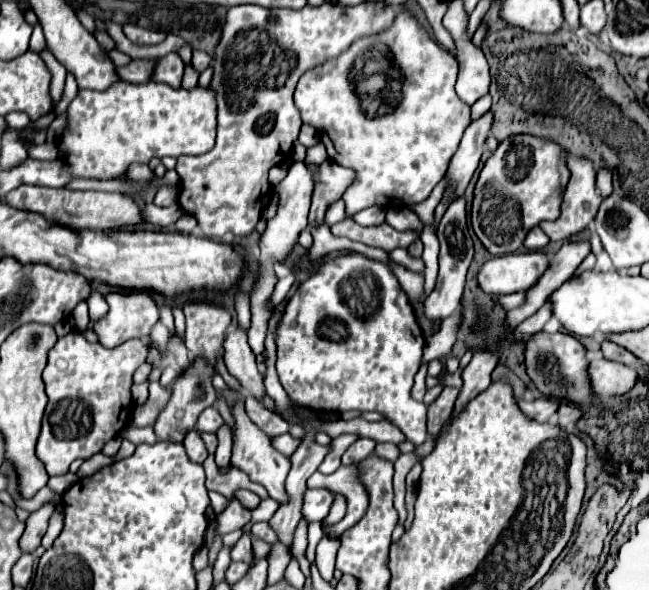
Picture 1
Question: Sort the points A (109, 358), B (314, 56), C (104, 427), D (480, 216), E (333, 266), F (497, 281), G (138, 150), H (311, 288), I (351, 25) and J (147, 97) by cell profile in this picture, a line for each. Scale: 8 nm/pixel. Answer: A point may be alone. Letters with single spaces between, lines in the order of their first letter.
A C
B I
D
E H
F
G J

